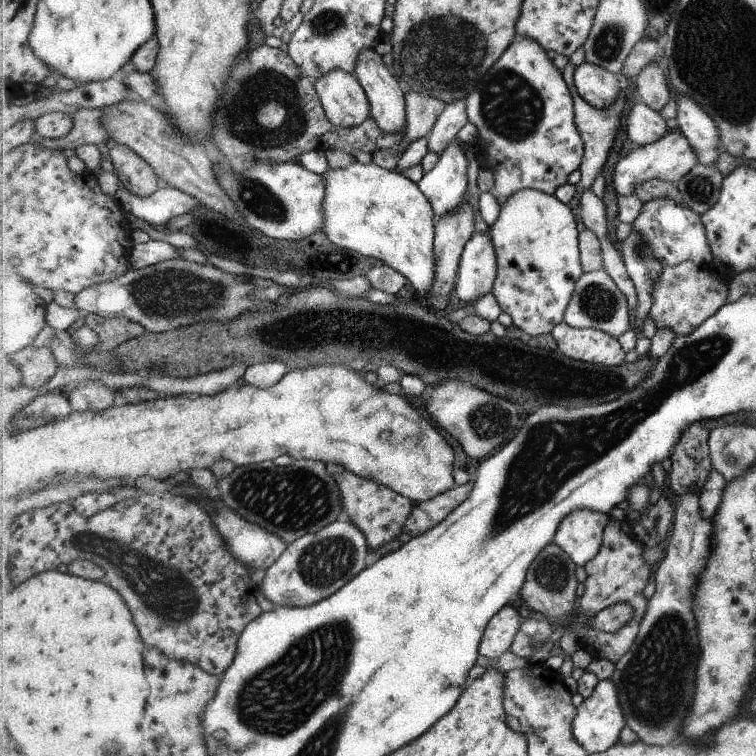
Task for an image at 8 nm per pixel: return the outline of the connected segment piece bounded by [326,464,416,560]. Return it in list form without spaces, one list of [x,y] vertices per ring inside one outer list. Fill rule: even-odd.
[[[326,465],[326,472],[330,472],[330,476],[334,478],[340,488],[340,500],[342,500],[342,508],[344,508],[346,518],[365,533],[369,543],[370,558],[373,560],[382,558],[374,553],[374,550],[390,540],[398,540],[397,536],[404,533],[410,512],[414,512],[416,501],[394,492],[392,488],[388,488],[384,484],[378,484],[378,480],[370,480],[366,476],[358,476],[350,470],[345,470],[341,465]]]

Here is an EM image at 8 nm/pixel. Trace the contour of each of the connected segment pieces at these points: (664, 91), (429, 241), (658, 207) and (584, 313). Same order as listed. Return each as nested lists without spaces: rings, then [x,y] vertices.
[[[653,63],[645,67],[645,70],[634,80],[637,98],[645,106],[658,112],[662,111],[670,100],[665,73],[665,66]]]
[[[374,163],[329,167],[320,176],[325,185],[320,232],[335,246],[382,260],[407,279],[410,294],[424,296],[433,287],[437,267],[433,256],[436,222],[432,205],[417,184],[395,170],[384,170]]]
[[[660,198],[644,203],[640,217],[630,223],[632,231],[638,231],[641,234],[662,266],[673,266],[688,260],[697,264],[711,264],[716,259],[701,216],[685,205],[681,205],[680,202]]]
[[[603,270],[591,271],[581,277],[568,305],[564,321],[576,329],[600,330],[614,339],[618,339],[634,326],[627,296],[618,289],[614,280]]]

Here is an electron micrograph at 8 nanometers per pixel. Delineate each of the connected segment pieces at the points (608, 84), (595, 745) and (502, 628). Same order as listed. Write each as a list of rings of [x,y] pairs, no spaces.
[[[584,63],[576,67],[574,86],[580,97],[596,109],[611,108],[621,96],[623,80],[605,69]]]
[[[599,680],[593,695],[588,696],[582,705],[578,706],[577,712],[577,719],[573,720],[572,725],[573,738],[586,753],[592,755],[605,752],[618,742],[618,734],[624,728],[625,716],[620,704],[620,694],[610,680]]]
[[[512,604],[498,612],[498,616],[494,616],[494,620],[490,622],[490,628],[486,628],[485,634],[482,635],[481,656],[496,660],[508,652],[521,622],[521,616],[516,614]]]

